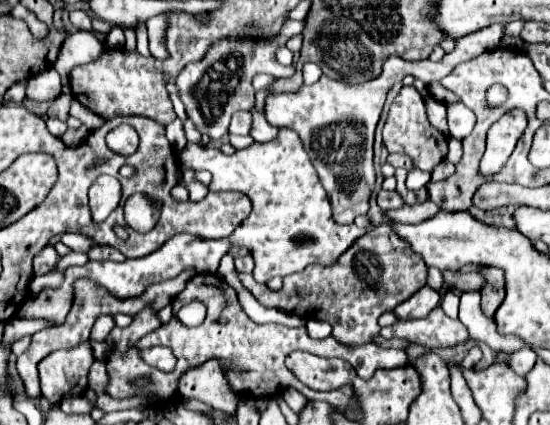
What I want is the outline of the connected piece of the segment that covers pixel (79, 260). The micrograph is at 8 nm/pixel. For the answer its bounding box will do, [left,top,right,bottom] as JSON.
[56,252,88,272]

